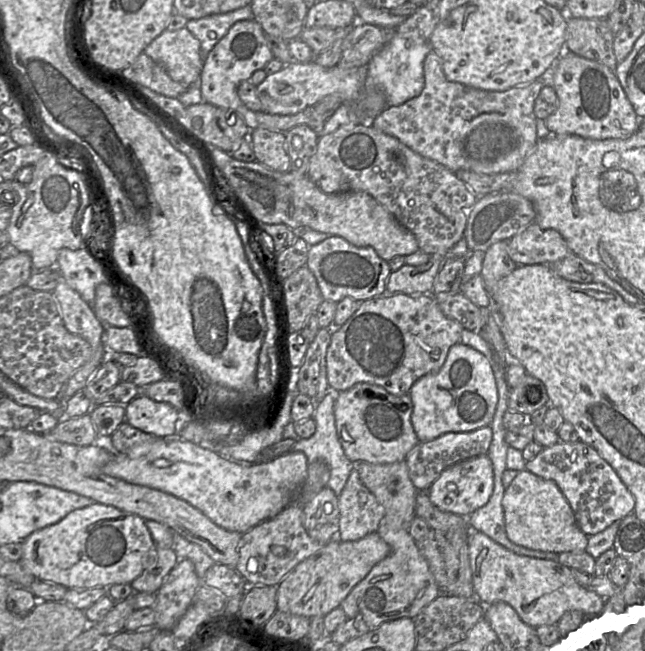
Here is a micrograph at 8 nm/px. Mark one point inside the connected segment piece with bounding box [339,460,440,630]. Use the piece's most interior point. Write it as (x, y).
(401, 586)

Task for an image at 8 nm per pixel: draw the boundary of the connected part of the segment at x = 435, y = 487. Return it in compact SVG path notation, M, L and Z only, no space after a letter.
M487 454L461 461L445 469L428 489L430 501L445 512L468 517L483 507L494 489L492 461Z

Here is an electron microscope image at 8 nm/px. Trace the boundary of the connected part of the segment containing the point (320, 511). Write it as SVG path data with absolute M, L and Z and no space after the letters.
M325 486L310 501L302 505L303 526L309 531L327 523L339 523L338 497Z

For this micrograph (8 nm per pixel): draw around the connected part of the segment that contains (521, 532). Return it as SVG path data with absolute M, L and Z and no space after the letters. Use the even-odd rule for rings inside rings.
M524 469L505 490L503 508L507 536L519 548L549 558L587 552L588 536L581 530L573 509L554 481Z

